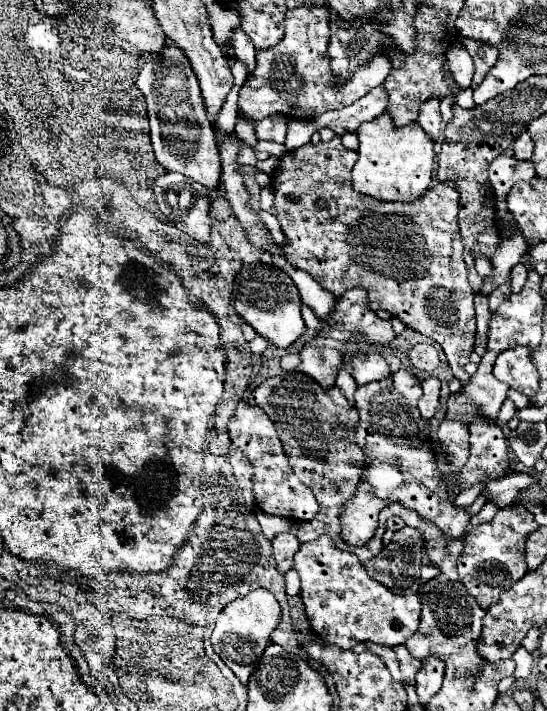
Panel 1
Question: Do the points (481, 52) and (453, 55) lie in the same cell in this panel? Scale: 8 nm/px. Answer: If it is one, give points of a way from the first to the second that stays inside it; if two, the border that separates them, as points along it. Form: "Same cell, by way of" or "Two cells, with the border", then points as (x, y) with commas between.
Two cells, with the border (463, 46), (464, 49), (466, 49), (466, 51), (468, 51), (468, 53), (472, 56), (473, 64), (475, 65), (475, 73), (471, 82), (471, 87)

